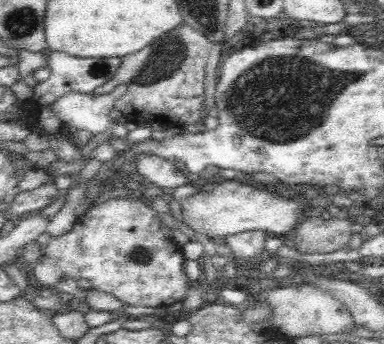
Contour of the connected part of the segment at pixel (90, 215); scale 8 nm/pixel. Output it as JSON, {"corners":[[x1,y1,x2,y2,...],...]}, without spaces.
{"corners":[[128,197,111,198,83,212,67,234,51,238,43,246,41,262,33,266,33,274,41,291,51,291,62,277,69,276,77,280,88,280,92,288,107,292,130,307,163,309,173,303,187,300,186,292,190,281,184,274,181,247,167,238,159,221,155,219,157,212,151,209,149,204,149,199,130,202]]}

